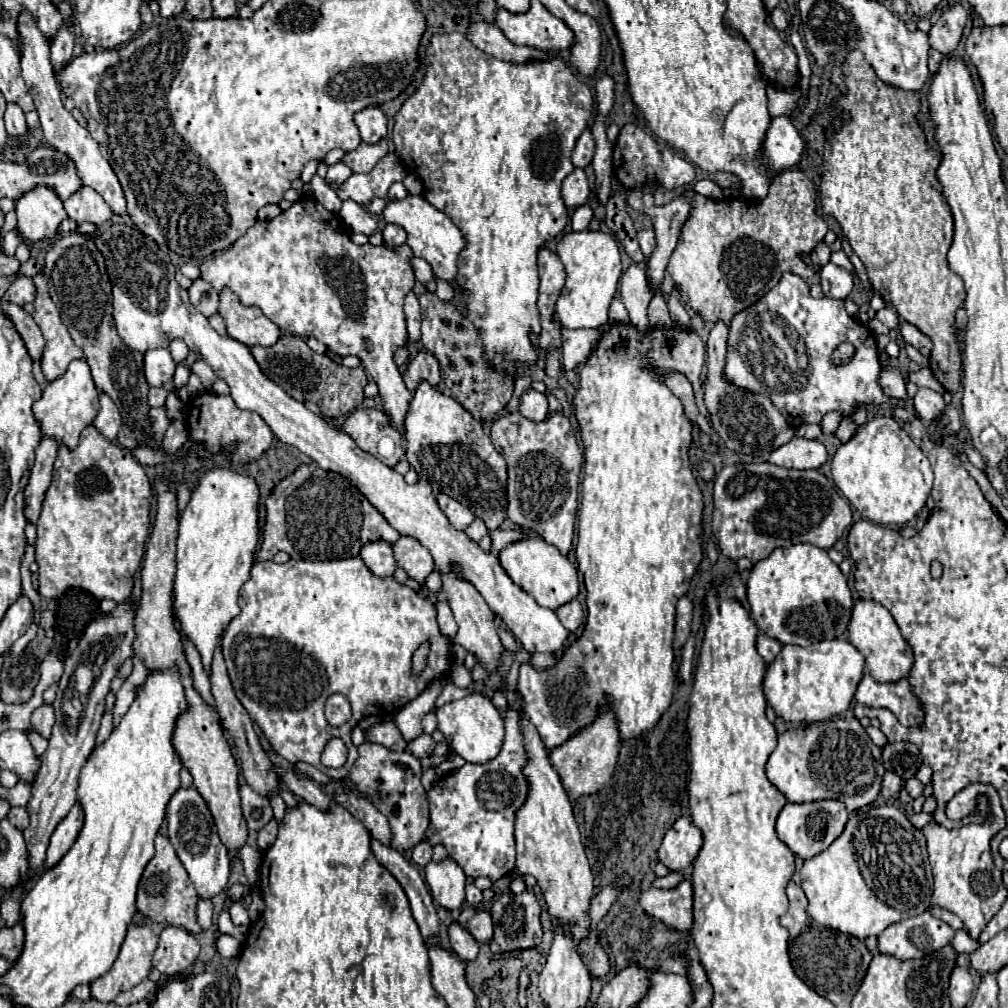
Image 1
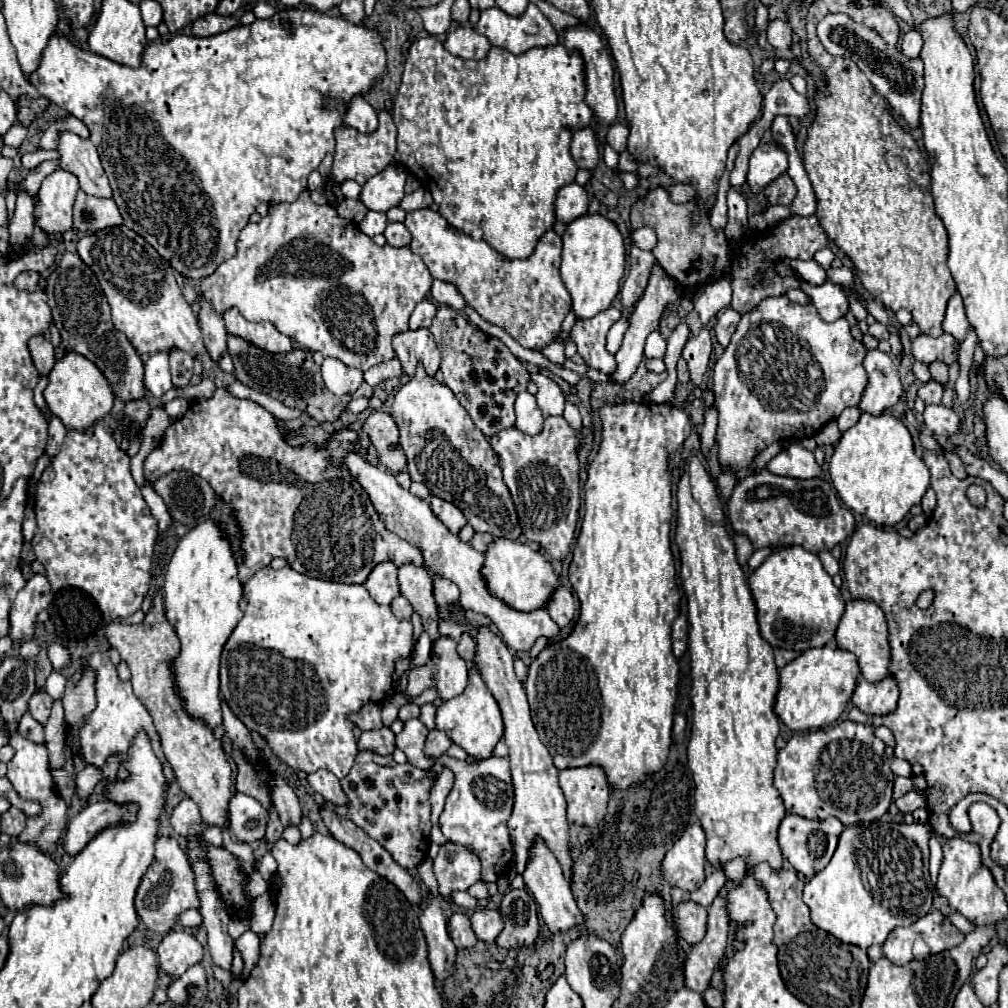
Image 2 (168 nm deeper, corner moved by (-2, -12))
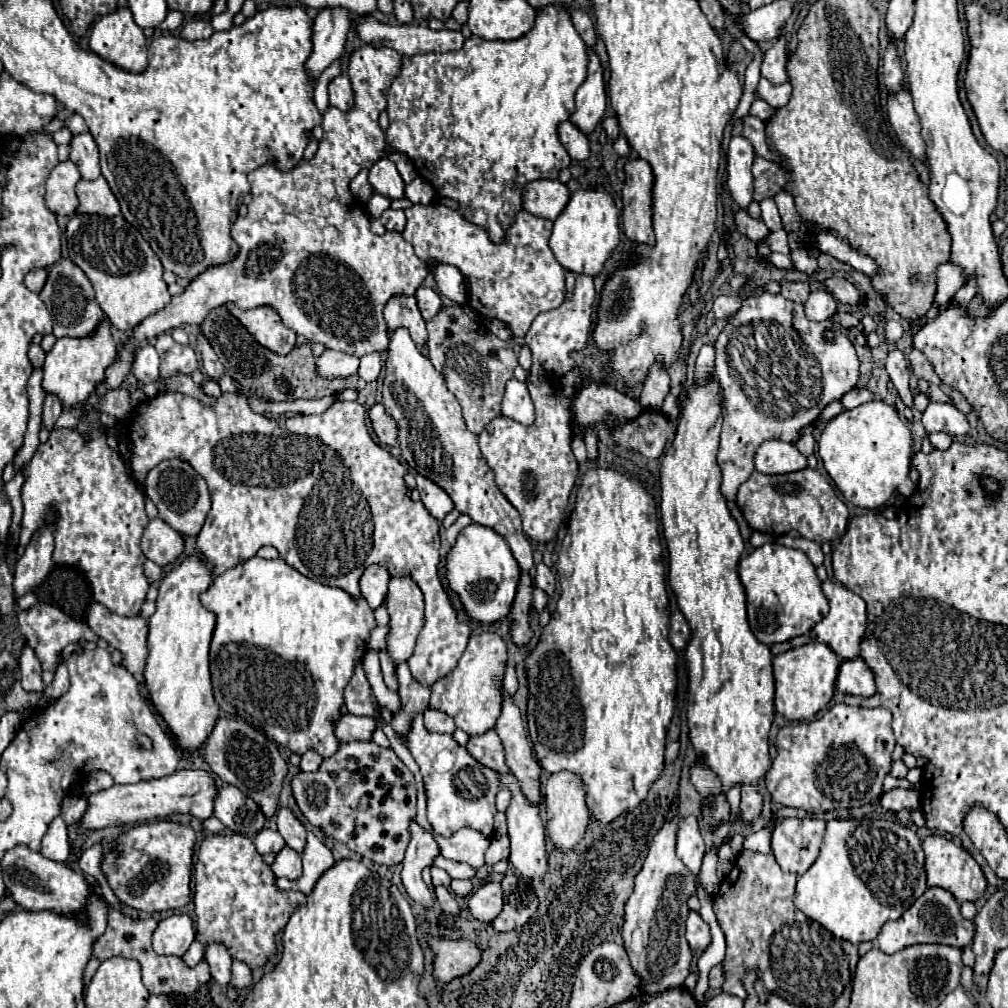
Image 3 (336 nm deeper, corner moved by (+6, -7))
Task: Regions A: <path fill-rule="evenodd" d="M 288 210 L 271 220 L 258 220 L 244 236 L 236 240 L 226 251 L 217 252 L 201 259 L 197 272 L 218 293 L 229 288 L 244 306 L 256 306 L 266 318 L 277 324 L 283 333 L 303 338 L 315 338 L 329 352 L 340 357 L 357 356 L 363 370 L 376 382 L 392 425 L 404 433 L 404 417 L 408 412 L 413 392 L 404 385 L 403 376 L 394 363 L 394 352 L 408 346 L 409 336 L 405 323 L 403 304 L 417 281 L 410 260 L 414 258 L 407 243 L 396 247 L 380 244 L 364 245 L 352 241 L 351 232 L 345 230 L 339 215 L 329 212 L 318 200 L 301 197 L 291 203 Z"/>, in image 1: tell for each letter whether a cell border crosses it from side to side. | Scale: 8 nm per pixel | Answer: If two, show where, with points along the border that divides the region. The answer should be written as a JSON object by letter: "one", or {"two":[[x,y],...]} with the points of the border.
{"A":"one"}

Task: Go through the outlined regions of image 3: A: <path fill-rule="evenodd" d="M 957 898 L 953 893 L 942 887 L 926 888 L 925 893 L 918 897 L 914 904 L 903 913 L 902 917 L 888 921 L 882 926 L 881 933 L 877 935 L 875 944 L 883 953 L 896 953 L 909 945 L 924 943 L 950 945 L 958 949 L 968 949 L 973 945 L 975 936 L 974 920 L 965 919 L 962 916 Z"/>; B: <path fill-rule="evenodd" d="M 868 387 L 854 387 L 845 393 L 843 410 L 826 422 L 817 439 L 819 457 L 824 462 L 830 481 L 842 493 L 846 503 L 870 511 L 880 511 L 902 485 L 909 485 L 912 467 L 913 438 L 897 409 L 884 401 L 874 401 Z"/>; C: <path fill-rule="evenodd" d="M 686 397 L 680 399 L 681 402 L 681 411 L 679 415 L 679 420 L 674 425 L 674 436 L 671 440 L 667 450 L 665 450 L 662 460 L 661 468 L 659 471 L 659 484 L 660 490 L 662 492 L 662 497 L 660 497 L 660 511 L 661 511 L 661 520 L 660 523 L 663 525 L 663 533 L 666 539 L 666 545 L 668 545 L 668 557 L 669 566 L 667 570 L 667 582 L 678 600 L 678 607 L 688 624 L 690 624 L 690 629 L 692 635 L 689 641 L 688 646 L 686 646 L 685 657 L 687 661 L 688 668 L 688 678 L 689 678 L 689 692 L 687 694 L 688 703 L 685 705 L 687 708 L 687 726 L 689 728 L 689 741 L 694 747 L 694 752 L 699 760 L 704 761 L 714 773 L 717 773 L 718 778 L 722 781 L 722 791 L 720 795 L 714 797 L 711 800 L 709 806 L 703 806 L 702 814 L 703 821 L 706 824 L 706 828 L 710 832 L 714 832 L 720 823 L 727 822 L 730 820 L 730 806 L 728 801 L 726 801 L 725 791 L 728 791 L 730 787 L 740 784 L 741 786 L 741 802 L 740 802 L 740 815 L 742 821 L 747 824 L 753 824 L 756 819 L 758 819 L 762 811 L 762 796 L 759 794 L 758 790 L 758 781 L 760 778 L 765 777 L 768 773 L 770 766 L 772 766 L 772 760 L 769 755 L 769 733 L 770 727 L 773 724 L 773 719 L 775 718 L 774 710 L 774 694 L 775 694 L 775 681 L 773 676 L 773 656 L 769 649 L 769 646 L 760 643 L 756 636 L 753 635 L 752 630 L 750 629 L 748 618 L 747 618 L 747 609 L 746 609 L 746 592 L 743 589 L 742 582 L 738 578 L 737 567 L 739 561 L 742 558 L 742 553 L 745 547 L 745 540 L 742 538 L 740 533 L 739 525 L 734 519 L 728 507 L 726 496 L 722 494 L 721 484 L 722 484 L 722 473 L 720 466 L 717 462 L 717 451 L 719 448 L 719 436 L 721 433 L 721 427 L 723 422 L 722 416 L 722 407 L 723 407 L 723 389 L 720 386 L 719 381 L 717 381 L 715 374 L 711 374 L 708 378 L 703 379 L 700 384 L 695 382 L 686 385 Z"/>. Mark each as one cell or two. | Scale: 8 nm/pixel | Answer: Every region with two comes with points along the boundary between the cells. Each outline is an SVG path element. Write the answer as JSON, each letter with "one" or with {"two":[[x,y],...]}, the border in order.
{"A":"one","B":{"two":[[872,400],[857,405],[843,410]]},"C":"one"}

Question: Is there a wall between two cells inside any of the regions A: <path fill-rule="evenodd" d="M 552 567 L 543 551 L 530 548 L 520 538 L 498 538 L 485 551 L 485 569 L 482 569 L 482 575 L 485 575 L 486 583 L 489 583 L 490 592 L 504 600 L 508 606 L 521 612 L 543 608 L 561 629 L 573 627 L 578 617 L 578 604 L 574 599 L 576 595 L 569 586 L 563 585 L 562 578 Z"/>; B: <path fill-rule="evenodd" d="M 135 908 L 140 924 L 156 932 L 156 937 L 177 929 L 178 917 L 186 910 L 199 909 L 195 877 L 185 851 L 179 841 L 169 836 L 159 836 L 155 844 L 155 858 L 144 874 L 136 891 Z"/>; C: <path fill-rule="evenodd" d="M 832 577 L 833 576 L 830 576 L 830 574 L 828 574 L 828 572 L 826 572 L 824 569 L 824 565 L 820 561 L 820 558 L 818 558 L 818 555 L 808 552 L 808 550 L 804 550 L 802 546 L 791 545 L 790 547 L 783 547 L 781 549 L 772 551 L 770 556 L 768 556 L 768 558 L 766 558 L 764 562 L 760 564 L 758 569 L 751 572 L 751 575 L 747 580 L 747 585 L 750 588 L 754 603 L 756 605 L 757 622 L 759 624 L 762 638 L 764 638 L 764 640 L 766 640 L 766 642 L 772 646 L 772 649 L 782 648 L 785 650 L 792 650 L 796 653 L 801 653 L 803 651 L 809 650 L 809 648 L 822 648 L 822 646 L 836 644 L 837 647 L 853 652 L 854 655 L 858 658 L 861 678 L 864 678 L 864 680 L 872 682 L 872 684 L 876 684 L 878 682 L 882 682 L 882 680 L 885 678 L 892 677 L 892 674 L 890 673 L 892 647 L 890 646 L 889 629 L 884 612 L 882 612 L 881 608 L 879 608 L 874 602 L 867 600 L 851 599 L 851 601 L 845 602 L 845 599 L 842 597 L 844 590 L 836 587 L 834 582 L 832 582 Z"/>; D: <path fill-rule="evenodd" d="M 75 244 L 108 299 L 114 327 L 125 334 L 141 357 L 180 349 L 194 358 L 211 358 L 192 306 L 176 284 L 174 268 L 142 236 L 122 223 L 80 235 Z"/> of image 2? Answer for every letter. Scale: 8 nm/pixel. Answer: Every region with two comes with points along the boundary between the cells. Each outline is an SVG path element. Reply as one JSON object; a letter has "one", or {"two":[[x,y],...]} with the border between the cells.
{"A":{"two":[[563,585],[552,594],[545,604],[545,608]]},"B":"one","C":{"two":[[847,602],[835,630],[835,643]]},"D":"one"}

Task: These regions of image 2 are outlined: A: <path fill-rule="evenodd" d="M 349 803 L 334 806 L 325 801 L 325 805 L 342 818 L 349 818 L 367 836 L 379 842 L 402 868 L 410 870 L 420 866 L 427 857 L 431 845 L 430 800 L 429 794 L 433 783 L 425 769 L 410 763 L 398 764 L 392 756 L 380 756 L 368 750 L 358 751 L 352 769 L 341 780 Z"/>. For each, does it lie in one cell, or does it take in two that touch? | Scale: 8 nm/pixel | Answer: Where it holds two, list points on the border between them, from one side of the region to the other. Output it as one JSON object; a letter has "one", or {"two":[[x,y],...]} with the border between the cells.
{"A":"one"}

